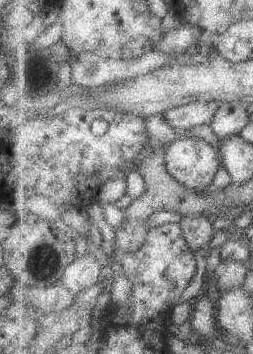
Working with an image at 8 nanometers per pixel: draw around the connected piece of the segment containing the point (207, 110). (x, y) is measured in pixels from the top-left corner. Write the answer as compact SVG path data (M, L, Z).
M194 101L191 104L175 107L165 116L178 129L192 129L201 125L211 125L223 103L219 101Z

